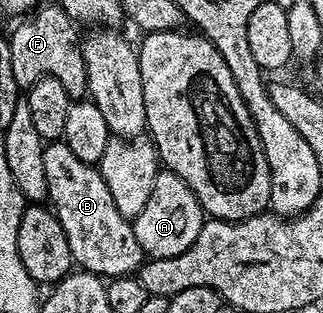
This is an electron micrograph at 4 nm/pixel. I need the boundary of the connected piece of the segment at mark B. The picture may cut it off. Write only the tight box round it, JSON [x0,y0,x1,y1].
[43,141,145,277]

